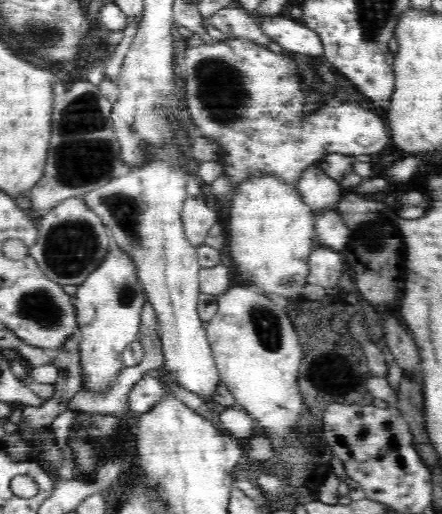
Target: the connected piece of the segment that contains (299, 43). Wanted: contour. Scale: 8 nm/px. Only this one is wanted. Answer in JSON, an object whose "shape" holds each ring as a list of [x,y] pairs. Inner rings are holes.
{"shape":[[[281,16],[257,19],[259,28],[271,41],[274,40],[293,55],[323,55],[324,48],[318,33],[309,29],[302,21]]]}

